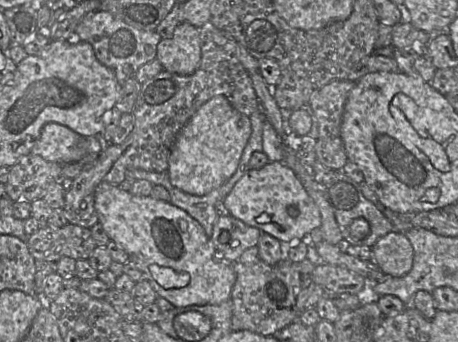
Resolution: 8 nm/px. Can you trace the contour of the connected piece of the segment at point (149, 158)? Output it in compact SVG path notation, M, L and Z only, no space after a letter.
M207 21L199 28L201 44L201 61L197 70L190 75L178 75L162 70L154 77L141 84L134 109L134 128L131 134L120 145L107 145L99 153L95 161L83 166L81 173L72 179L71 187L65 193L64 212L69 223L91 229L99 223L94 205L95 190L101 182L108 182L119 186L126 178L129 169L140 169L150 172L167 172L168 160L174 141L196 111L208 100L215 96L225 97L229 103L240 113L250 117L259 109L259 101L253 88L249 72L245 69L238 57L237 42L226 32L216 28Z

